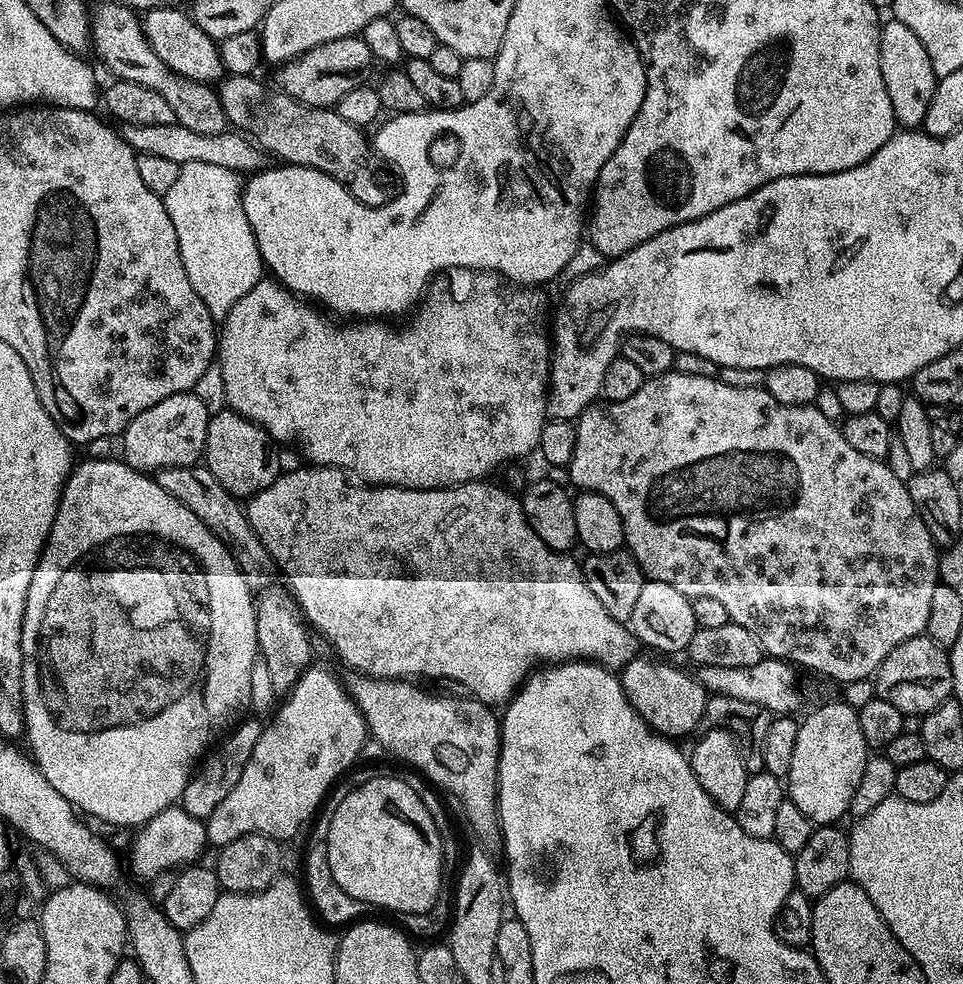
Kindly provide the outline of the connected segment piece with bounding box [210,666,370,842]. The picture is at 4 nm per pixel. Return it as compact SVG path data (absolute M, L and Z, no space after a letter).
M316 667L305 669L292 691L283 697L284 705L277 710L276 717L263 725L258 746L254 746L254 754L250 754L242 778L238 778L234 790L230 790L218 810L214 810L211 823L220 824L224 838L233 840L248 832L261 832L281 842L287 841L287 836L294 835L304 823L307 825L313 819L311 816L323 802L328 787L359 758L364 743L369 743L368 724L347 687L330 669Z

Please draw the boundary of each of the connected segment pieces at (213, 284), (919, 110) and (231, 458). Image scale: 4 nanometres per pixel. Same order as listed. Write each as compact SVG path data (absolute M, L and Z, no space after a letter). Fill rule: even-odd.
M186 162L180 165L174 186L163 195L166 214L174 222L174 234L178 234L178 250L182 254L182 266L186 266L186 278L194 286L194 294L206 302L213 321L223 321L224 315L262 279L262 261L254 230L246 222L246 210L242 206L242 180L226 166L214 166L211 162Z
M888 18L880 30L880 65L882 82L886 82L886 94L890 94L890 106L894 106L897 125L912 130L923 125L930 98L934 98L937 75L930 66L930 54L926 54L921 40L902 22Z
M213 411L209 415L202 460L210 474L214 474L214 478L218 478L222 486L226 486L230 495L251 498L266 486L270 486L277 476L281 475L278 444L262 426L250 422L237 412L223 411Z

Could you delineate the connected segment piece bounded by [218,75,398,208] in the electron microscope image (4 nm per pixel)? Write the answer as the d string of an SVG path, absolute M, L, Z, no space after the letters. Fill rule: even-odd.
M225 75L219 81L218 95L224 111L224 119L235 131L247 136L257 149L261 148L262 151L277 156L280 159L277 161L285 165L317 168L319 172L325 172L327 176L334 177L339 184L346 186L346 190L350 190L353 198L366 206L377 208L396 197L398 177L392 165L378 155L369 137L367 135L364 137L365 133L361 129L346 122L346 118L342 118L332 108L310 108L275 87L267 88L262 81L256 79L255 75Z

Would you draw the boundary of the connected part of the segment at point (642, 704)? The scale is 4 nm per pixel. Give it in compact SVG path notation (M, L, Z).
M638 654L629 664L624 665L619 673L620 685L624 688L626 698L630 702L630 706L634 710L638 710L638 714L646 723L654 729L655 732L661 732L662 735L669 738L681 738L680 736L688 736L696 727L701 727L704 719L704 711L706 710L706 702L709 693L700 685L699 679L695 675L692 676L688 672L683 672L676 664L667 664L667 659L652 658L656 660L647 660L644 654Z

